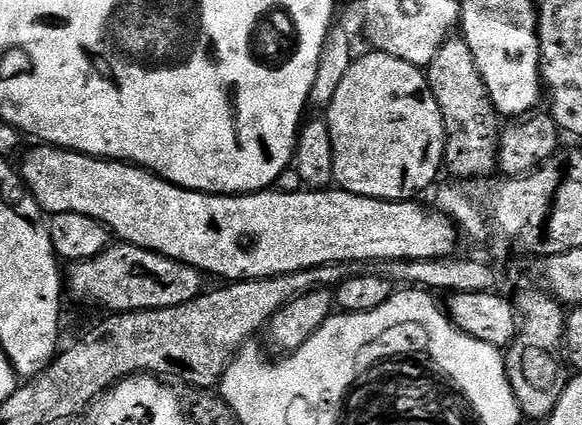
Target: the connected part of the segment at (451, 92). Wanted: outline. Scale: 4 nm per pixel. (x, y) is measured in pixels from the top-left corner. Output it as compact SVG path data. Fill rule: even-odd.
M452 35L450 40L437 50L437 58L425 69L427 85L437 98L441 110L441 122L445 130L445 150L443 162L448 177L459 182L475 182L487 178L496 171L499 162L499 137L501 135L501 117L489 98L485 78L477 70L473 50L469 50L462 35Z

